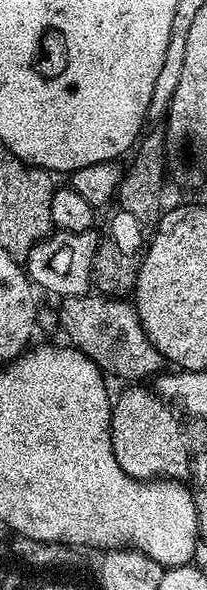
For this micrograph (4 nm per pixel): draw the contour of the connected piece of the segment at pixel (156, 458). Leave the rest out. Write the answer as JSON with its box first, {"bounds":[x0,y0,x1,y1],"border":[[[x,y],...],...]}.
{"bounds":[111,385,190,481],"border":[[[128,385],[111,404],[112,452],[132,479],[184,481],[190,475],[190,452],[185,428],[176,420],[177,412],[155,390],[144,385]]]}

